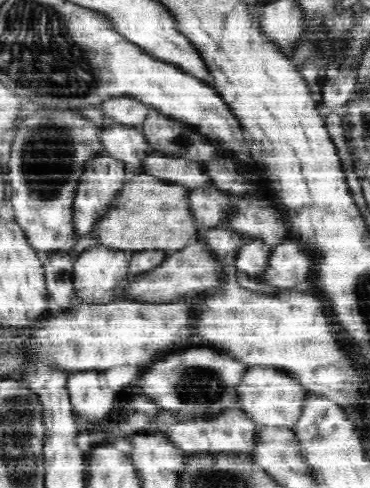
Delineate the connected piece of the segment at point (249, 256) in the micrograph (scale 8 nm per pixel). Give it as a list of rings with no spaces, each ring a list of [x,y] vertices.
[[[259,239],[247,242],[239,250],[235,263],[237,270],[243,271],[257,281],[266,281],[273,248],[273,244]]]

